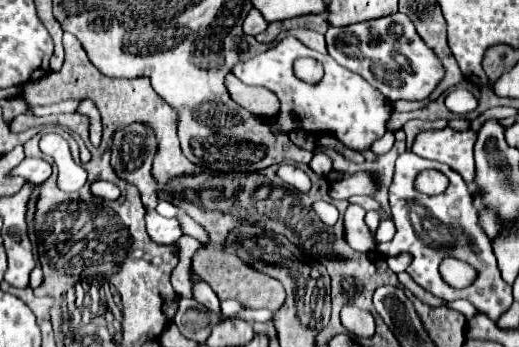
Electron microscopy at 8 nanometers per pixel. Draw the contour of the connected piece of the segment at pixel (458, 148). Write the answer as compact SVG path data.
M452 127L444 129L430 129L416 135L412 143L412 153L424 159L442 161L454 171L462 175L462 179L472 187L474 183L474 143L476 143L476 131L454 131Z

